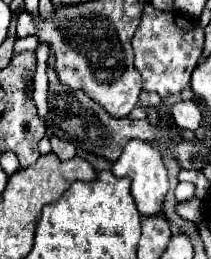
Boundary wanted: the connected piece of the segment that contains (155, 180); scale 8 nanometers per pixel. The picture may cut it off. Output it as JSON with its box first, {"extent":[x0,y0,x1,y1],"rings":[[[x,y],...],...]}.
{"extent":[112,140,168,216],"rings":[[[130,140],[124,146],[120,158],[114,162],[112,174],[128,176],[132,180],[132,196],[134,196],[136,206],[142,216],[152,216],[152,214],[160,212],[164,196],[168,192],[168,174],[166,174],[166,166],[164,166],[164,160],[162,160],[162,154],[158,148],[154,148],[152,144],[142,142],[142,140]]]}

